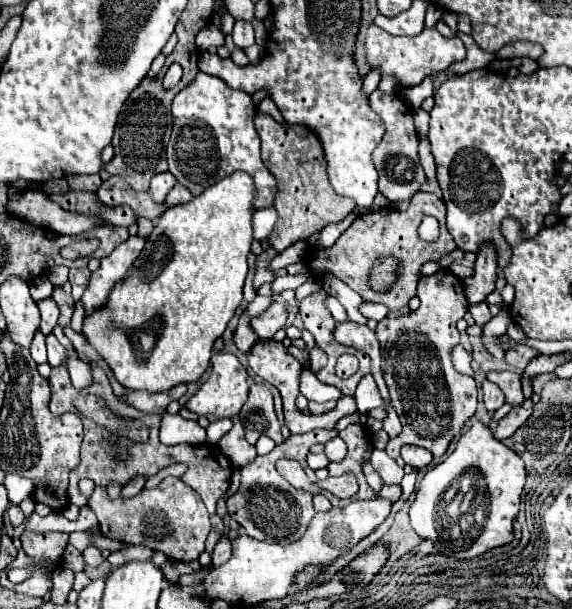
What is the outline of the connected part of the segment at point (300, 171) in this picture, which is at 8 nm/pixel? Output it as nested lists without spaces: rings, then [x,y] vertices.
[[[256,113],[254,125],[262,141],[262,161],[278,183],[278,193],[272,203],[272,209],[276,209],[278,213],[278,221],[272,233],[268,235],[270,247],[274,247],[276,251],[284,251],[292,243],[308,239],[328,223],[342,221],[356,207],[352,199],[336,195],[334,189],[330,189],[322,145],[318,137],[310,133],[310,129],[286,123],[280,125],[264,113]]]

